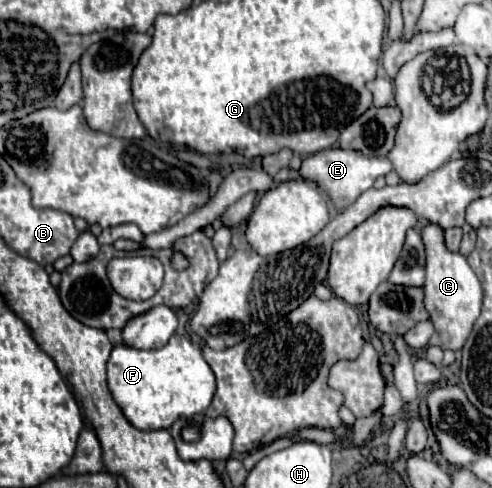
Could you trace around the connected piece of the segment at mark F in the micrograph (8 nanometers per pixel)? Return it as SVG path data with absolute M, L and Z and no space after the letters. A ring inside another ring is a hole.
M171 336L171 340L157 350L135 350L123 344L117 344L107 362L107 386L113 394L113 400L123 410L125 418L139 430L161 430L171 428L179 418L191 418L199 412L205 412L215 394L215 374L205 362L201 348L195 346L187 336Z

